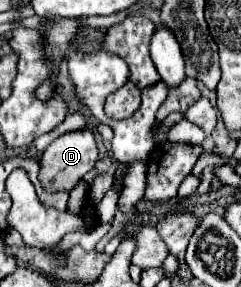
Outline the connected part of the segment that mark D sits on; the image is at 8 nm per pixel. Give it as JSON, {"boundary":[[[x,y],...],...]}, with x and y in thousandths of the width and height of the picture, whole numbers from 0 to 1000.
{"boundary":[[[373,453],[274,460],[249,481],[232,481],[166,544],[166,634],[183,634],[183,648],[199,648],[207,662],[299,662],[315,634],[332,634],[349,606],[390,585],[398,564],[407,509],[390,467]]]}

